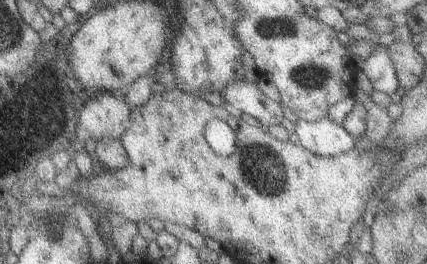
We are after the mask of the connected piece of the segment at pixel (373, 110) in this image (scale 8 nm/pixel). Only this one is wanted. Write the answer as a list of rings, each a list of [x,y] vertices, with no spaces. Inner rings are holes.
[[[354,88],[350,96],[354,99],[354,102],[360,102],[366,110],[366,124],[363,136],[366,136],[371,142],[381,141],[388,134],[393,122],[388,118],[387,108],[374,104],[370,95],[364,94],[362,90]]]

